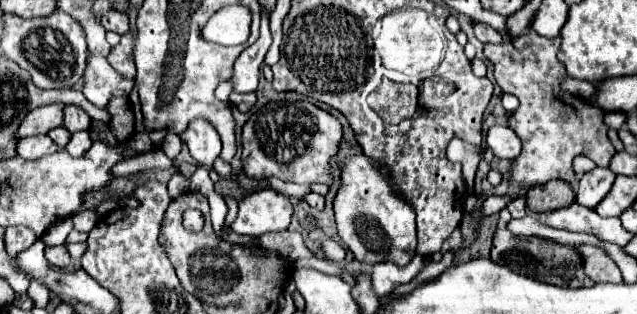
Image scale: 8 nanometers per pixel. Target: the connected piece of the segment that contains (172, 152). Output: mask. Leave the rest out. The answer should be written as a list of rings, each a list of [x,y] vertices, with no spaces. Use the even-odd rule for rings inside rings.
[[[168,134],[166,138],[164,138],[164,142],[162,142],[162,152],[168,156],[168,158],[176,158],[178,154],[180,154],[180,150],[182,150],[182,140],[176,136],[176,134]]]

